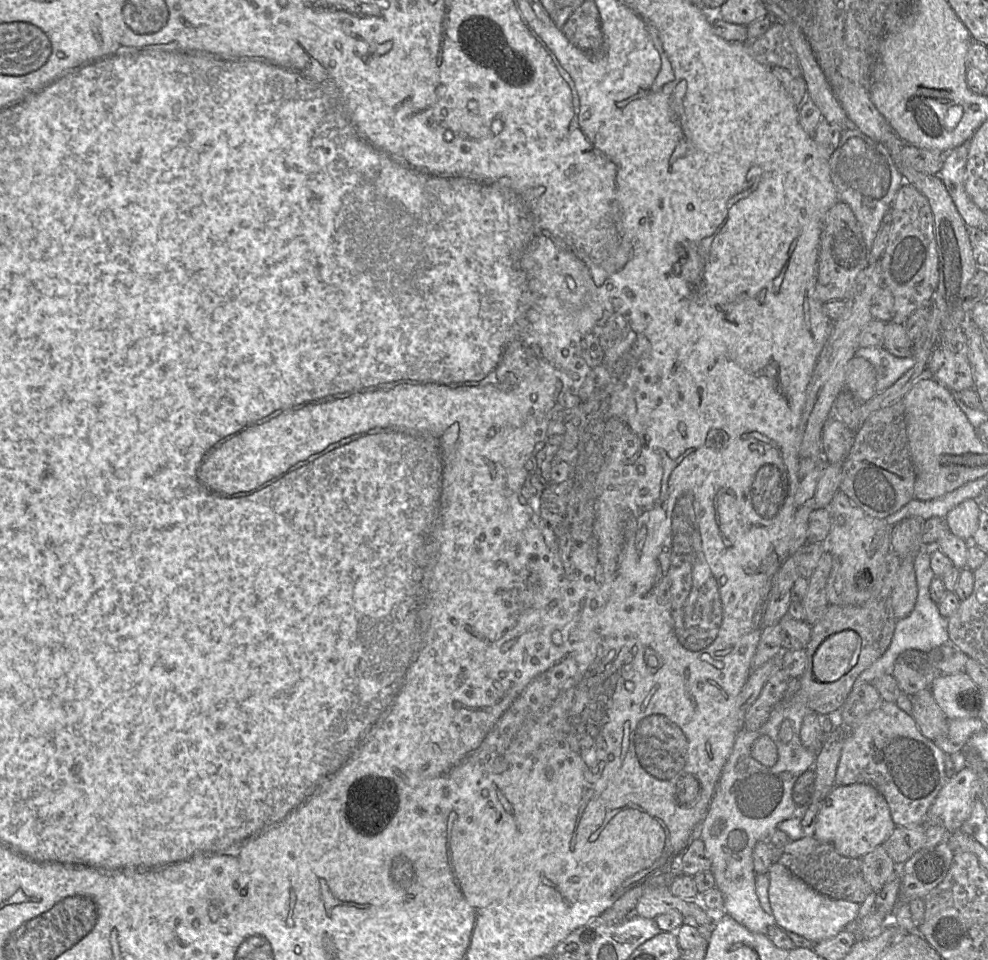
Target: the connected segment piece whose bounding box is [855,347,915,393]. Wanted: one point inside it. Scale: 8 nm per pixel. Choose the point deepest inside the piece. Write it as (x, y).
(889, 368)

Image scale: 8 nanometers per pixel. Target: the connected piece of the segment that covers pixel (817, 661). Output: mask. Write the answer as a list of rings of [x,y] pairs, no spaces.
[[[850,629],[826,638],[813,656],[813,673],[818,681],[831,683],[839,680],[856,664],[861,640]]]

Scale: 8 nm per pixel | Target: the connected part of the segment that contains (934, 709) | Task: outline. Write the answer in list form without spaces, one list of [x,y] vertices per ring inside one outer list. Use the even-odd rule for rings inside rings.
[[[924,689],[910,696],[912,714],[921,733],[935,741],[948,731],[948,719],[934,700],[930,689]]]

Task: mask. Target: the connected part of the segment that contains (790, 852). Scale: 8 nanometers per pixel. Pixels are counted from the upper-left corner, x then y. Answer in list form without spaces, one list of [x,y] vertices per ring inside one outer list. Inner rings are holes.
[[[804,836],[798,840],[790,841],[782,847],[775,847],[771,844],[770,846],[772,863],[778,862],[784,865],[820,894],[832,899],[843,899],[861,904],[873,892],[865,880],[861,858],[842,856],[832,845],[821,842],[814,836]]]

